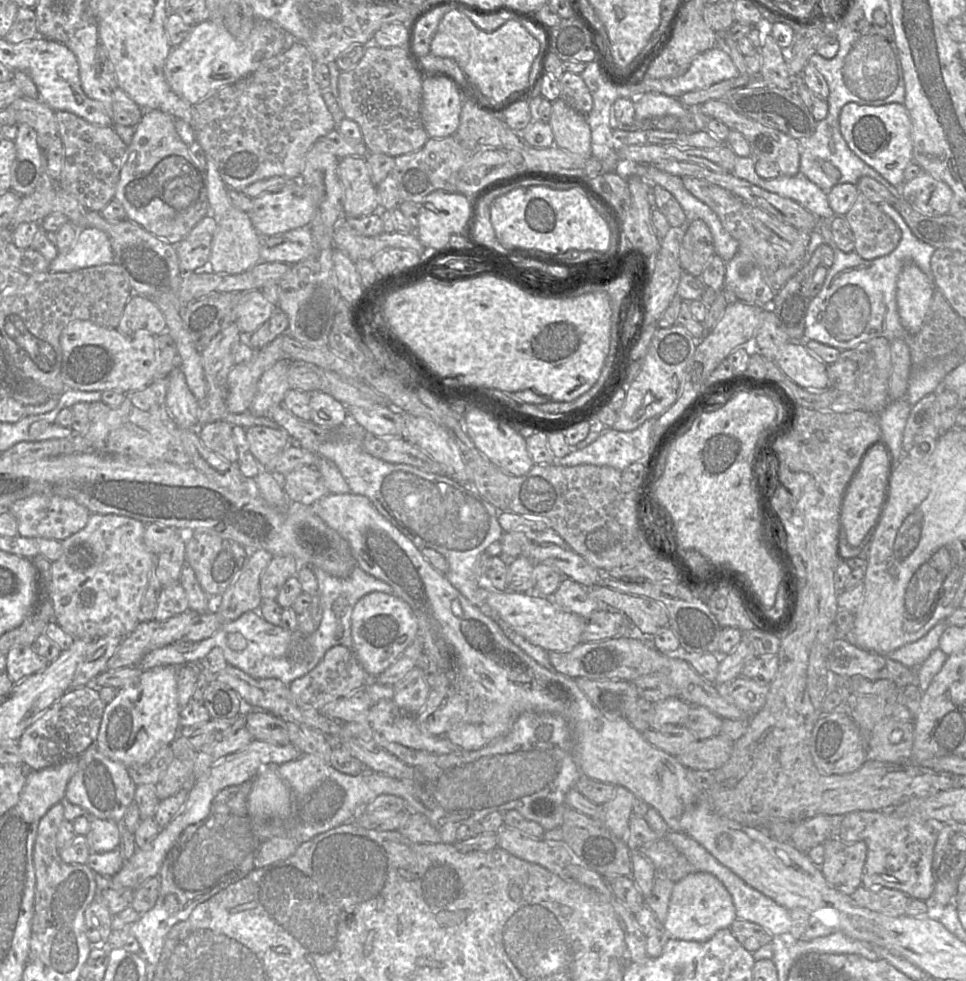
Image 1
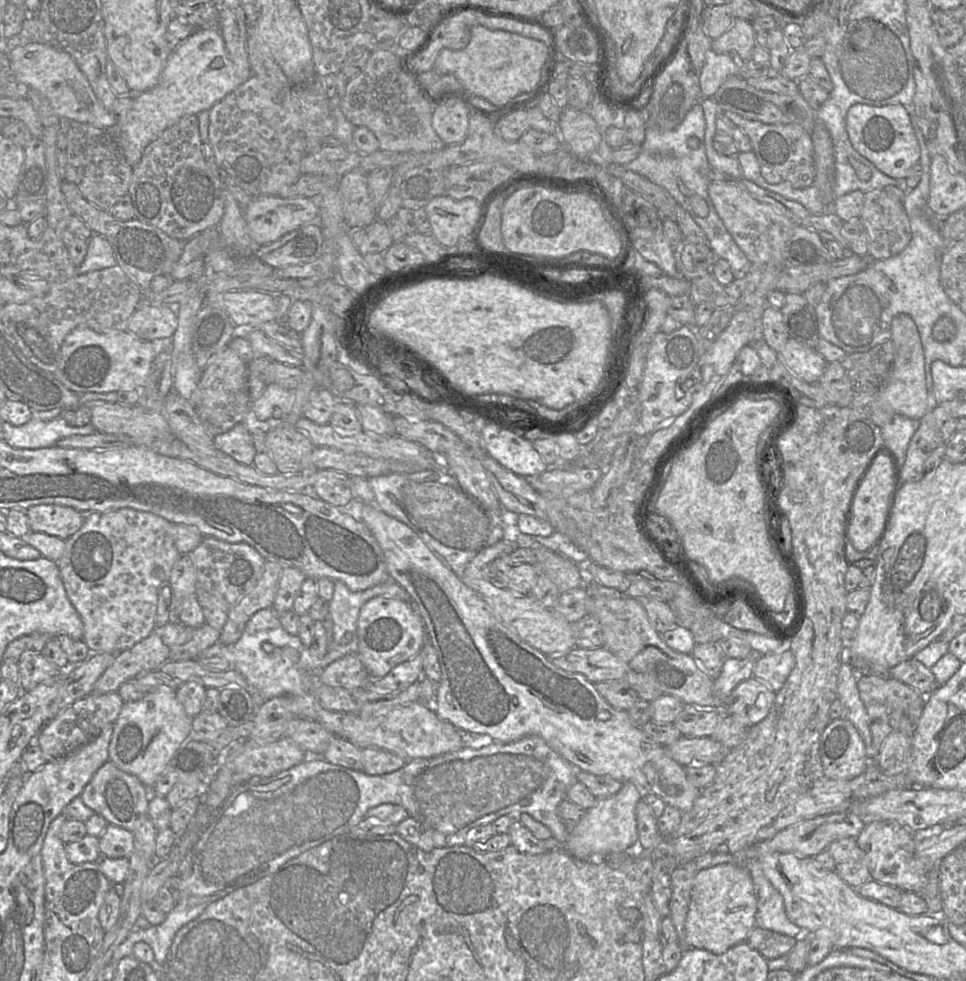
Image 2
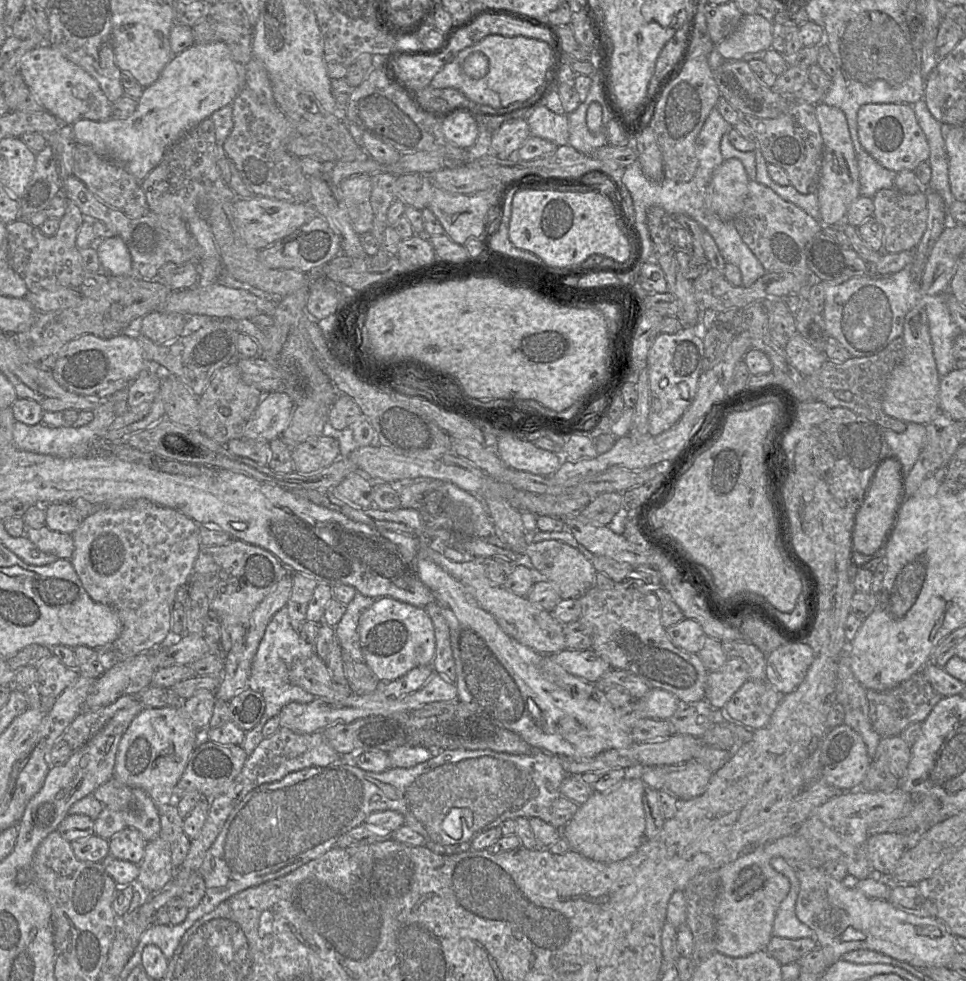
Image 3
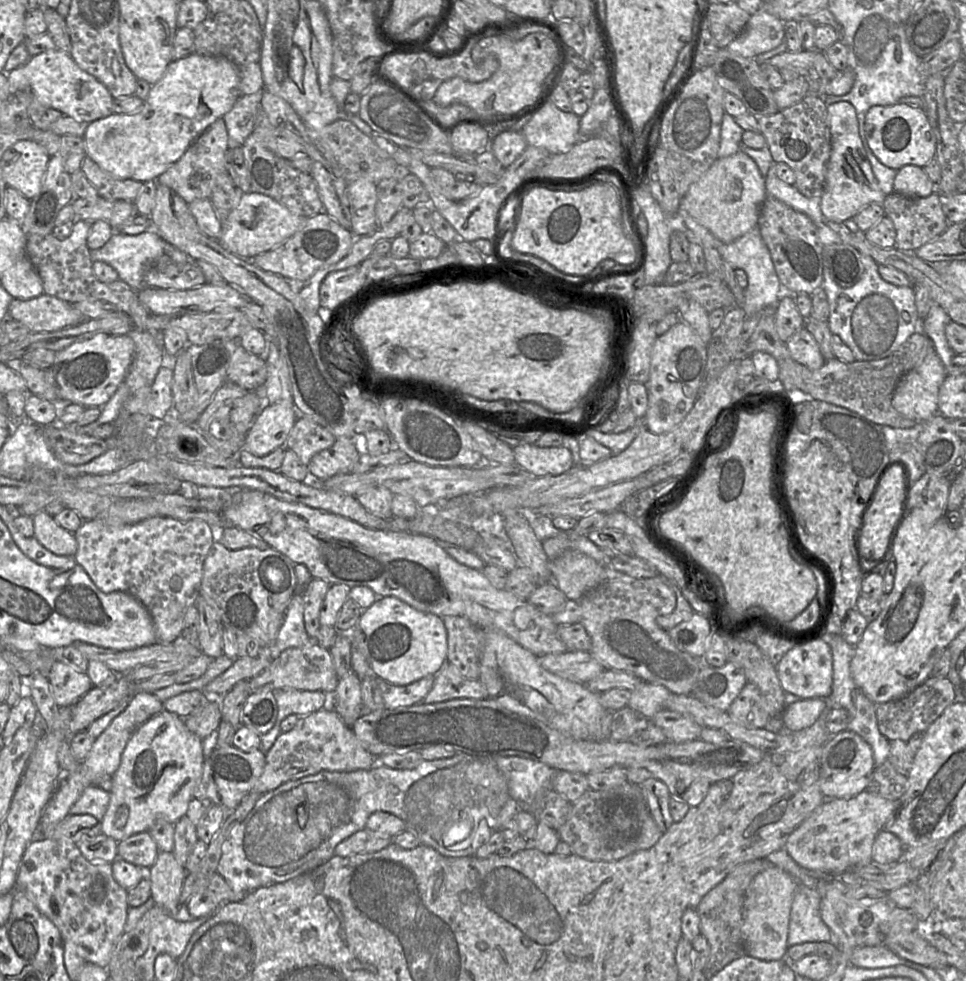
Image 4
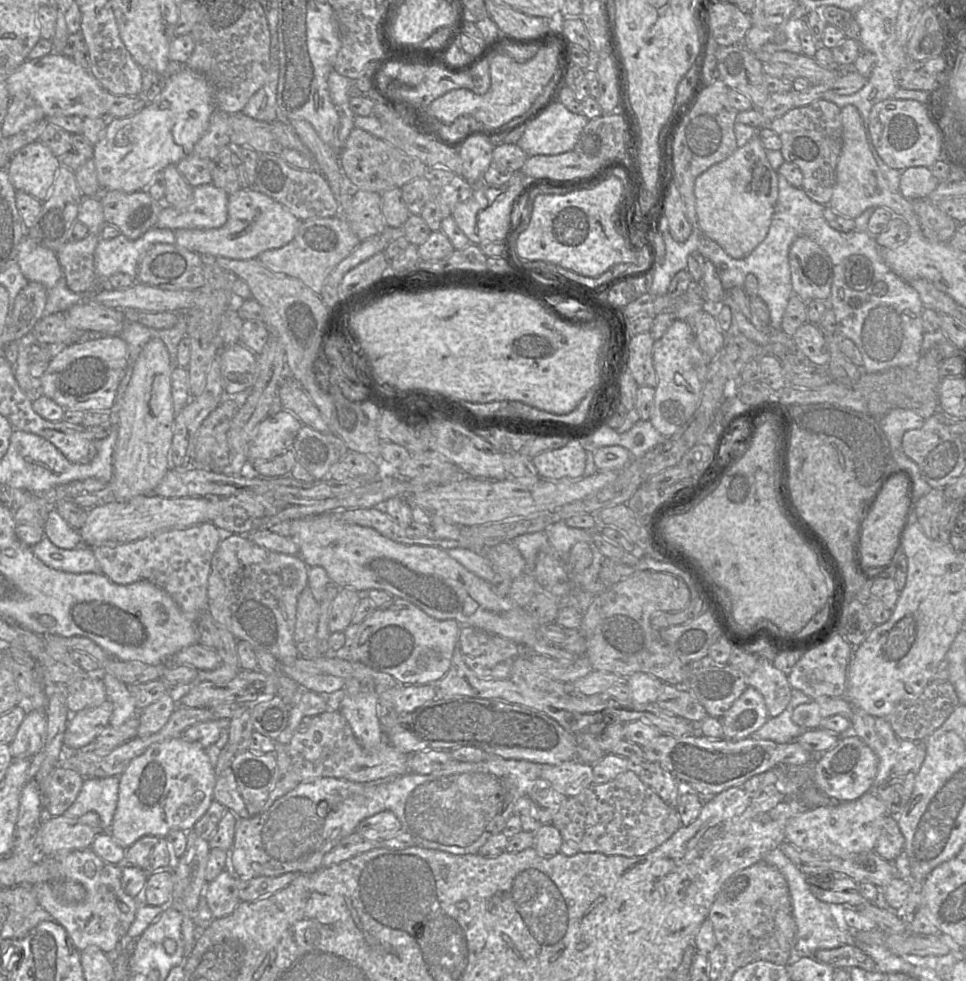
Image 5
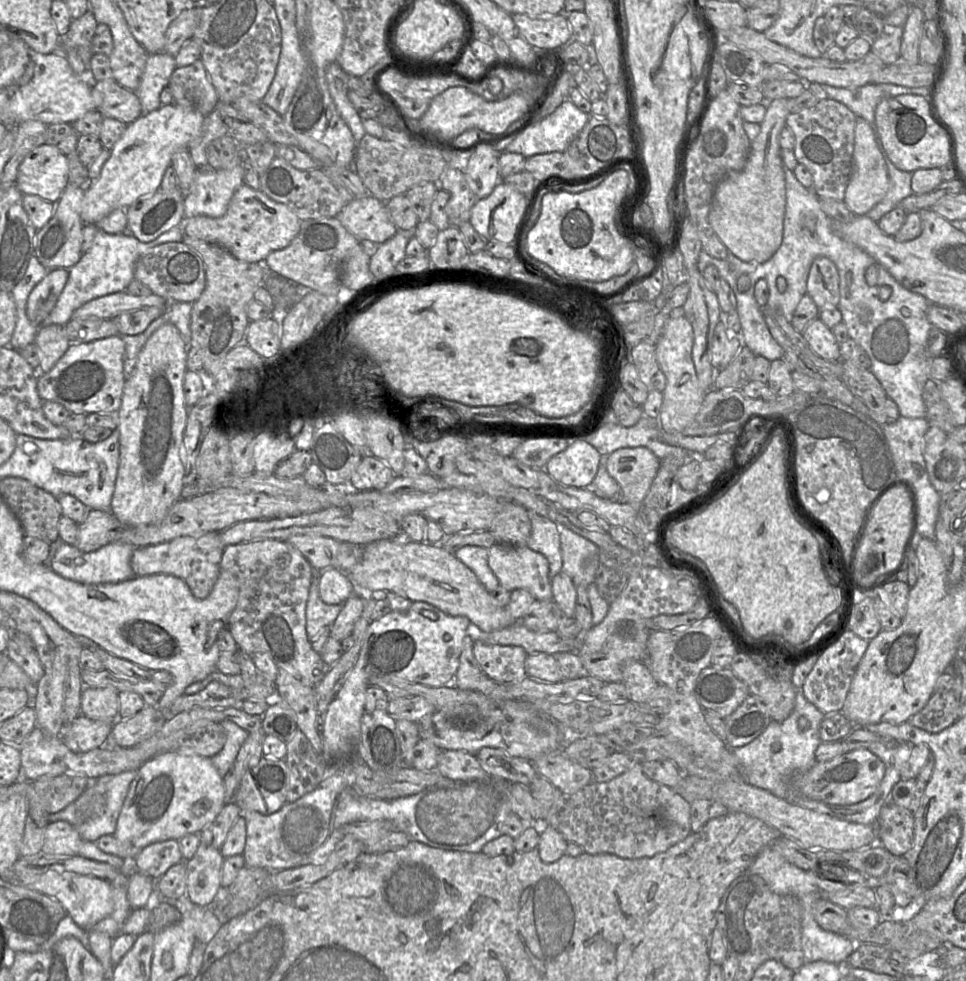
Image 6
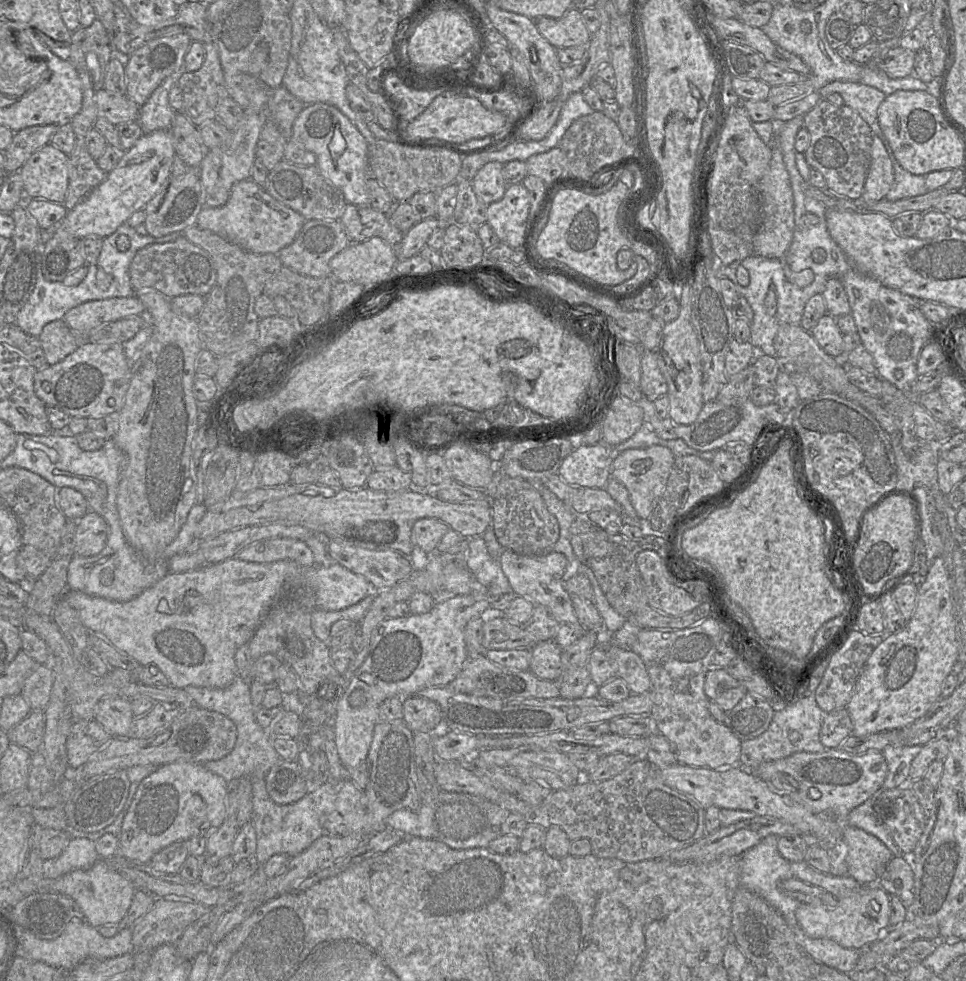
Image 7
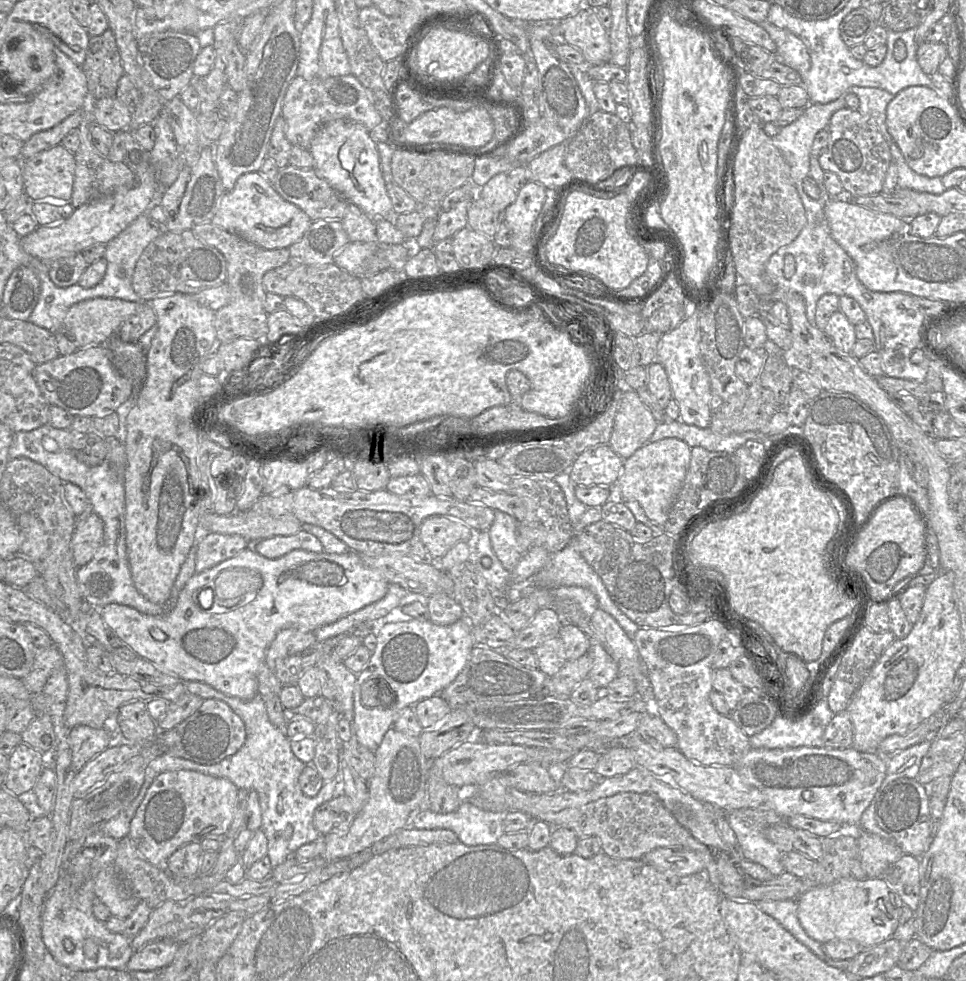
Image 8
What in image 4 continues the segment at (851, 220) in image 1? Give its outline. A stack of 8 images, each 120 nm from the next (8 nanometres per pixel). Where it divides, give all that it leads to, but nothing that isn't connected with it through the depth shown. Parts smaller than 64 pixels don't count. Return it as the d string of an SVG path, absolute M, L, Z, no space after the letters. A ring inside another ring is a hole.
M895 192L886 195L882 207L885 216L895 226L896 239L894 248L900 251L915 251L940 236L950 224L942 206L943 198L937 192L933 192L924 198L910 198Z

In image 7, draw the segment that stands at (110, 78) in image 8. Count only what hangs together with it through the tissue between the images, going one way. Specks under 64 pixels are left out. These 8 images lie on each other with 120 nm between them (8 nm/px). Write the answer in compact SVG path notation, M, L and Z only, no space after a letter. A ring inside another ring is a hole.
M98 18L90 26L81 26L72 33L69 61L76 70L85 70L89 73L95 91L103 88L106 66L113 56L115 54L111 48L110 36Z

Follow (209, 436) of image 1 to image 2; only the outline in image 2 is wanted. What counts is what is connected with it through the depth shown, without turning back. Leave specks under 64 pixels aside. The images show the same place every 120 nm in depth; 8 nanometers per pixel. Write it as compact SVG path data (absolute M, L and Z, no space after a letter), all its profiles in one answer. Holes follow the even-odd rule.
M242 423L235 425L229 431L213 437L213 443L218 450L231 456L244 465L253 465L256 450L252 433Z

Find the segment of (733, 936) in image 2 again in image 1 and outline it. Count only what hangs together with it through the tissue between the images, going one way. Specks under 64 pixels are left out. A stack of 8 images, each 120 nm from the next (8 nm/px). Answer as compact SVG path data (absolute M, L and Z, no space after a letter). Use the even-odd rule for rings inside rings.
M695 872L675 883L663 928L670 939L705 942L735 920L735 907L725 886L710 873Z

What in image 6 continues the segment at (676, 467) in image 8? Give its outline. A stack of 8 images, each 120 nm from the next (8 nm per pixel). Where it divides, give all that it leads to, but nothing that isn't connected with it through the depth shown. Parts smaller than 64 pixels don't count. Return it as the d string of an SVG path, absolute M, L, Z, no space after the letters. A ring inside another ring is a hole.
M646 447L621 448L612 452L606 462L606 470L620 487L620 501L630 504L637 511L660 468L661 460Z

